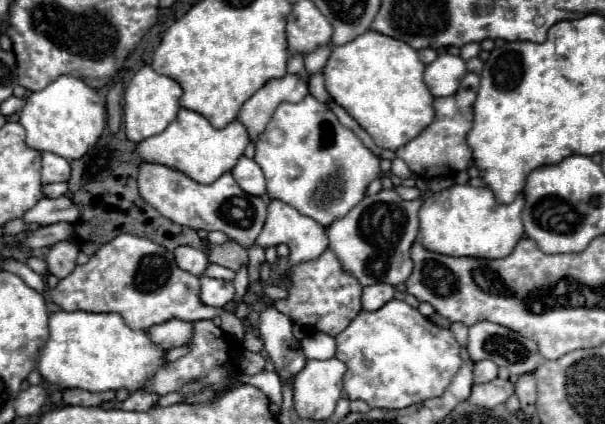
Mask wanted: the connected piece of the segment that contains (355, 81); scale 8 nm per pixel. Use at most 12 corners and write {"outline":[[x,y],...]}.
{"outline":[[367,30],[333,46],[331,98],[379,148],[433,122],[423,62]]}

